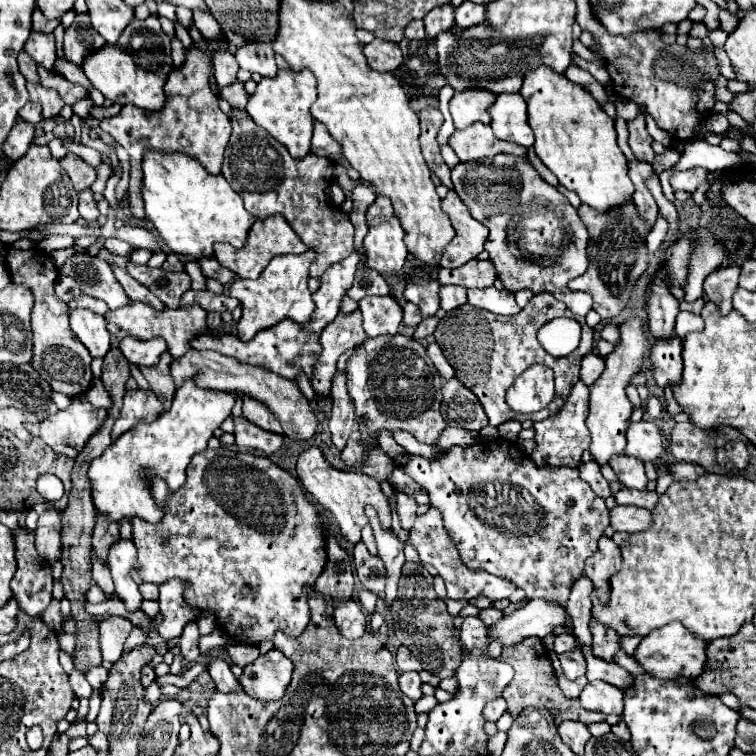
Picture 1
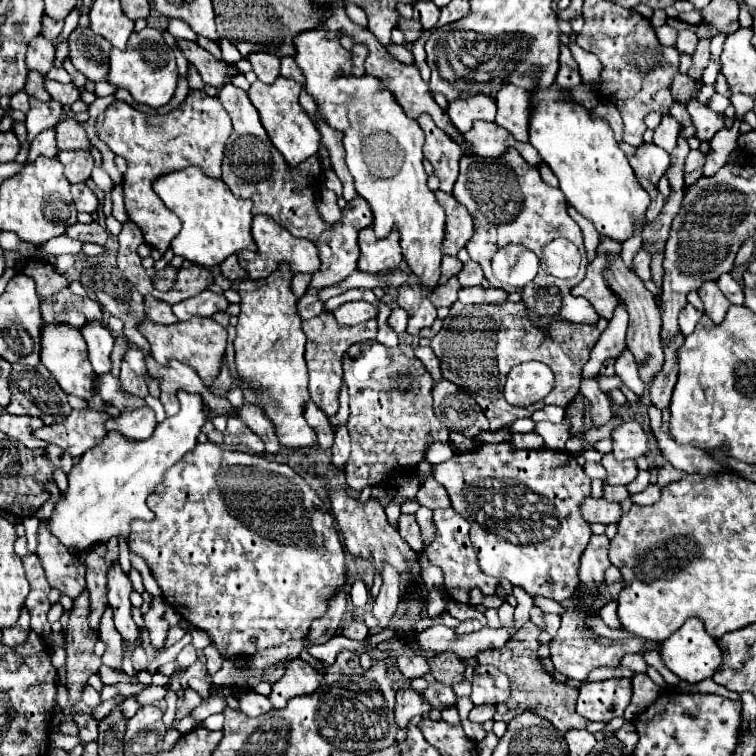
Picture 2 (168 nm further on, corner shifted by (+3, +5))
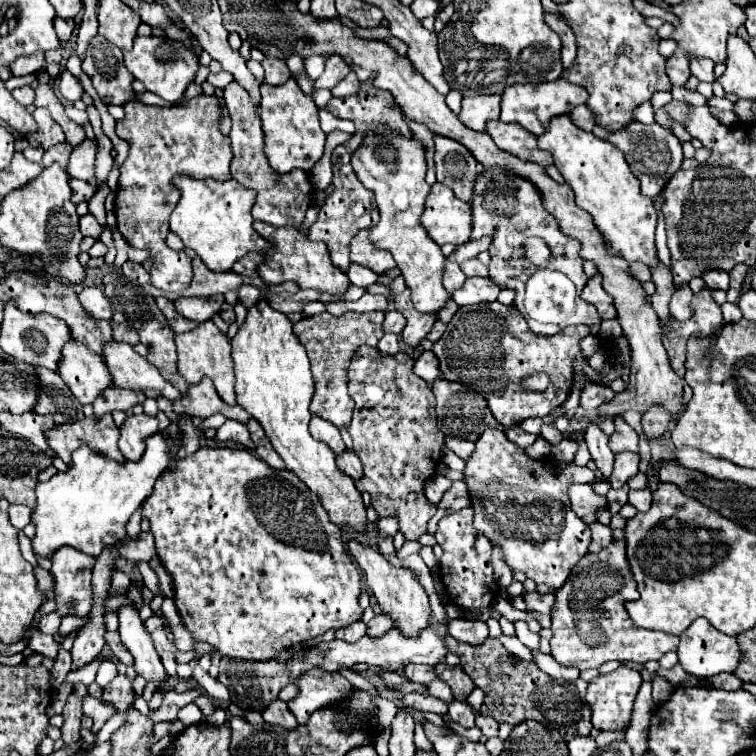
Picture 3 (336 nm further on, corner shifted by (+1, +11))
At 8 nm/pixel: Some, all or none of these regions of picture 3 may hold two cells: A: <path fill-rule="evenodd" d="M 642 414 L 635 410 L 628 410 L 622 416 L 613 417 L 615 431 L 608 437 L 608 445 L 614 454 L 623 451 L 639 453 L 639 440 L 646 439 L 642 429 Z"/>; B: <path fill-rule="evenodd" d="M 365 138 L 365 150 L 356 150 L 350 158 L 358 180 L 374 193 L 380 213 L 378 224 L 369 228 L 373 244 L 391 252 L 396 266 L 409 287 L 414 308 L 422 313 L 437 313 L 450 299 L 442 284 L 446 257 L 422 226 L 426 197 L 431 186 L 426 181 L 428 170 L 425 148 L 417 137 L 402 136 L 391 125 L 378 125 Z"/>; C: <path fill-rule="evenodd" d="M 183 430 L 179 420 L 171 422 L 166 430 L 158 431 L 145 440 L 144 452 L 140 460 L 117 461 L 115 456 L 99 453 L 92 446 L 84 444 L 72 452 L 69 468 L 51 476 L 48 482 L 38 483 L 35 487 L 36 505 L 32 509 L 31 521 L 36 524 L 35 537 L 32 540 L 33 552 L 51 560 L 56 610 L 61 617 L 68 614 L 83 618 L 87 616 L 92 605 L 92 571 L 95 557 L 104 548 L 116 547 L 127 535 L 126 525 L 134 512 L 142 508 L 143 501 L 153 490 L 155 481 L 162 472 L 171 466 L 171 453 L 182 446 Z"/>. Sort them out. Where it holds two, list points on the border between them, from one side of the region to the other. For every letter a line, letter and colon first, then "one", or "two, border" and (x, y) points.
A: two, border (622, 415), (622, 418), (640, 439)
B: one
C: two, border (50, 557), (62, 545), (67, 545), (94, 557)

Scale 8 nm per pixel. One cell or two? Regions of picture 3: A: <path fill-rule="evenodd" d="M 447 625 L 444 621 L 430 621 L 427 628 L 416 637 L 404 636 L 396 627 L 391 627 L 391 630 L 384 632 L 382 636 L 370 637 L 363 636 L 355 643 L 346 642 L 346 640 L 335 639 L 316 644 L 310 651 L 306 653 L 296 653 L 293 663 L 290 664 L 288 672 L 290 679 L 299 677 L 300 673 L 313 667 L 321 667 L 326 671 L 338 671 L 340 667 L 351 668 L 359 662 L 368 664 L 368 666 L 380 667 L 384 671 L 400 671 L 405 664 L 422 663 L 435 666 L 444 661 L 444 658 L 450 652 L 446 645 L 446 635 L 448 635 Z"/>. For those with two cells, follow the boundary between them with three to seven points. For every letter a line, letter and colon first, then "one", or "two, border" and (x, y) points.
A: one

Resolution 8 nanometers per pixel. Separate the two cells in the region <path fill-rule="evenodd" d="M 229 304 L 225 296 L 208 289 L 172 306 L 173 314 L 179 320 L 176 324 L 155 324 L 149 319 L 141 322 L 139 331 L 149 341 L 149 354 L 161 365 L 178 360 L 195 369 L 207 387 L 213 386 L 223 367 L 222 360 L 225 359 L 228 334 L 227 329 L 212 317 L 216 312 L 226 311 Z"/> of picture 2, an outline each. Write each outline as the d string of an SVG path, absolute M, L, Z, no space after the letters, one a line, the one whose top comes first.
M208 289L173 305L172 311L179 321L186 322L193 317L213 317L216 312L226 311L229 304L225 296Z
M193 317L189 321L179 321L173 325L155 324L155 322L146 319L141 322L139 331L149 341L149 354L156 362L168 365L169 361L178 360L195 369L207 387L213 386L223 367L222 360L225 359L228 337L227 329L217 323L215 319Z

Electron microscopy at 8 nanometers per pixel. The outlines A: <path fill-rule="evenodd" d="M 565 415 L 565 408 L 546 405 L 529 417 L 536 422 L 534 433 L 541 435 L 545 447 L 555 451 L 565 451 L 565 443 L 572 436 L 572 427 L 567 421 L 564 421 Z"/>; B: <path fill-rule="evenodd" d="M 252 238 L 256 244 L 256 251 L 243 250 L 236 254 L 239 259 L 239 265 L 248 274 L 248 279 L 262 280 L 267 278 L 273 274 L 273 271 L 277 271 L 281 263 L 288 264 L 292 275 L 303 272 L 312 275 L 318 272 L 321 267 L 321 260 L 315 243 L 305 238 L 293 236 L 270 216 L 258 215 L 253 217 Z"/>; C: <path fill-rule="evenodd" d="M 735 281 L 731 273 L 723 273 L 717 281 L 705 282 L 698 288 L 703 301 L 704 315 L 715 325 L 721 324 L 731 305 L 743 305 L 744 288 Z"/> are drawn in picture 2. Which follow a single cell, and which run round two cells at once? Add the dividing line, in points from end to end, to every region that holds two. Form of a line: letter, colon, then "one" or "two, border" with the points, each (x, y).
A: two, border (563, 421), (553, 423), (541, 420), (536, 424)
B: one
C: two, border (717, 281), (718, 289), (732, 304)

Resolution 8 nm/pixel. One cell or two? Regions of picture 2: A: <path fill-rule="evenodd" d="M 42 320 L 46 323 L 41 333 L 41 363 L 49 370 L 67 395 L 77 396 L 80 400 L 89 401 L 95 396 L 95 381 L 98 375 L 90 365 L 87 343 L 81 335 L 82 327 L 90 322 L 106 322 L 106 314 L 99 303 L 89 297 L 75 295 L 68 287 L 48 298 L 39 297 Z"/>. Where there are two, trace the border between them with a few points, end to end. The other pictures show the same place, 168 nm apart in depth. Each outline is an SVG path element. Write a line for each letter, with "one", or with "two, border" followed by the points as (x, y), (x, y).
A: two, border (46, 325), (66, 323), (80, 330)

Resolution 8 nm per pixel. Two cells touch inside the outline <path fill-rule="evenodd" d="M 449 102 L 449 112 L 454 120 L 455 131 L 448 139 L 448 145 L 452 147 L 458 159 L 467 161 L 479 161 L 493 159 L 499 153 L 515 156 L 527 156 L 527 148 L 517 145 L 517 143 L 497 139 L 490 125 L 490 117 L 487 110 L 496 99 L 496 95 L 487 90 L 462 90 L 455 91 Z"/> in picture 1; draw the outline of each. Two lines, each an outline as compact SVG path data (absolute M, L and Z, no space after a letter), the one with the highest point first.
M487 90L455 91L449 102L449 112L452 114L456 130L465 129L473 123L490 124L487 110L496 99L496 95Z
M482 122L473 123L465 129L455 130L447 144L452 147L463 163L493 159L499 153L527 156L527 148L517 143L497 139L491 125Z

